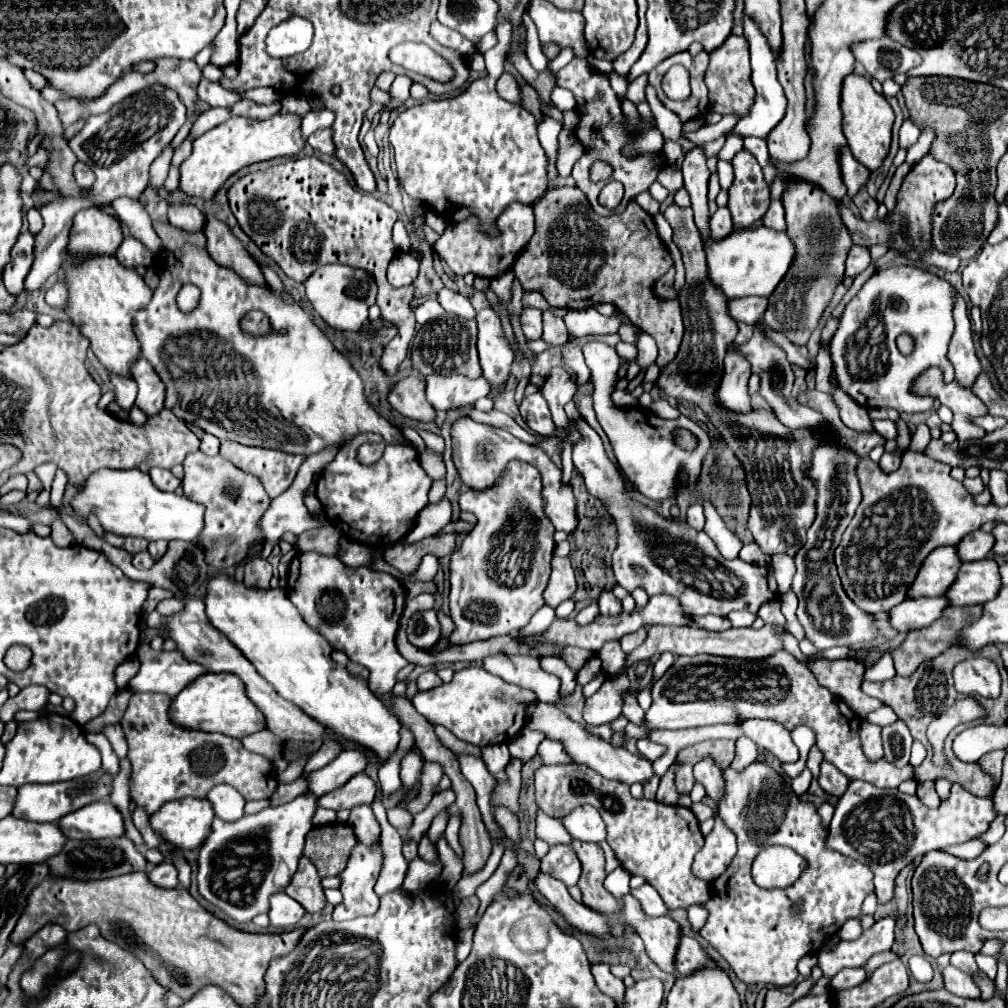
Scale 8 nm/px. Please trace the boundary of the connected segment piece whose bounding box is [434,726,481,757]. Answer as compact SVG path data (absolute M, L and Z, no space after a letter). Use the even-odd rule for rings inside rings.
M434 726L434 730L436 732L436 736L438 736L438 740L440 740L440 742L442 742L442 744L444 744L447 748L453 750L454 753L472 754L478 757L481 756L481 750L478 746L474 746L458 739L443 726Z

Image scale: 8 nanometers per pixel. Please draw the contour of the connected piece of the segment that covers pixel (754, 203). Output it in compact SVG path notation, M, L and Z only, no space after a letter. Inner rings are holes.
M740 150L734 156L732 164L734 182L728 190L728 208L732 212L732 224L734 228L750 228L758 220L762 220L762 216L768 210L768 184L764 180L760 164L750 152Z

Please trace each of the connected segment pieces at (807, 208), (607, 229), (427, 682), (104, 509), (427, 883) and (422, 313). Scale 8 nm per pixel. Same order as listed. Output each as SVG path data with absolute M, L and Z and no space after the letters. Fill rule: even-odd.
M790 182L782 204L786 208L786 234L796 246L796 258L792 260L792 270L788 270L784 282L780 282L768 298L764 324L782 332L794 344L806 344L810 334L818 328L836 286L844 280L844 262L852 238L844 222L840 222L840 200L828 196L814 184Z
M578 186L548 188L546 194L532 206L536 214L536 234L532 236L526 250L518 256L518 260L512 266L516 280L522 284L522 288L538 290L552 308L562 308L562 310L586 310L600 302L610 302L618 306L632 320L634 326L642 328L656 340L658 344L656 364L660 368L668 366L668 362L672 362L672 358L676 358L680 350L680 338L684 336L684 324L682 324L680 302L660 300L652 292L654 282L672 268L670 252L660 240L656 226L652 222L652 216L644 212L634 200L628 202L622 214L600 216L592 210L592 206L588 206L588 198Z
M428 670L428 672L424 672L424 674L418 676L418 688L420 690L432 690L436 686L442 686L442 680L436 674L436 670Z
M96 470L78 488L78 494L70 500L78 518L88 520L90 514L98 518L102 528L116 536L134 536L146 540L196 540L204 526L204 506L176 494L160 492L148 474L140 470Z
M416 858L410 862L408 866L408 874L406 874L406 882L404 882L404 888L408 894L414 894L418 890L424 890L424 888L430 888L438 882L438 876L440 876L440 870L442 870L442 864L436 862L436 864L428 864L424 862L422 858Z
M429 299L414 309L415 320L421 325L436 320L436 318L440 318L444 312L443 307L436 299Z

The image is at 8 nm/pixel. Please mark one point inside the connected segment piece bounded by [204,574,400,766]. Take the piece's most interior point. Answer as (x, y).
(267, 629)

